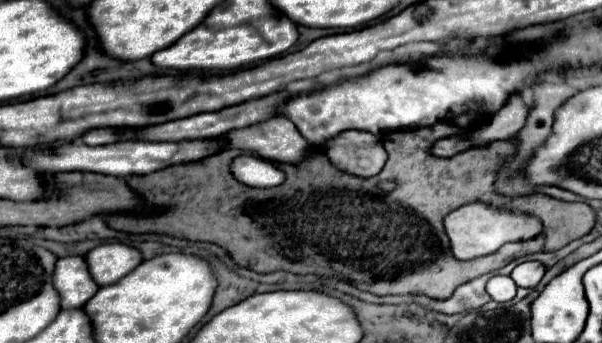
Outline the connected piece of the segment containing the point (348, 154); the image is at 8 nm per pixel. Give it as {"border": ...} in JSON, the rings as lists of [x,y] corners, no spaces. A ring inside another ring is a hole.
{"border":[[[364,130],[342,132],[326,144],[326,154],[334,166],[362,178],[376,176],[388,160],[378,136]]]}

